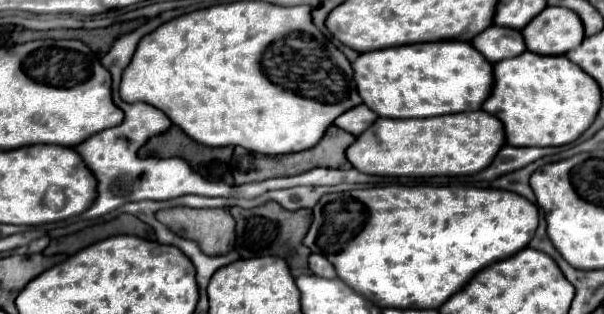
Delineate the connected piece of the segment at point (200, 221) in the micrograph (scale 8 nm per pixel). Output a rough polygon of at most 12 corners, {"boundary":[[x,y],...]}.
{"boundary":[[227,208],[159,210],[157,220],[207,254],[229,252]]}

